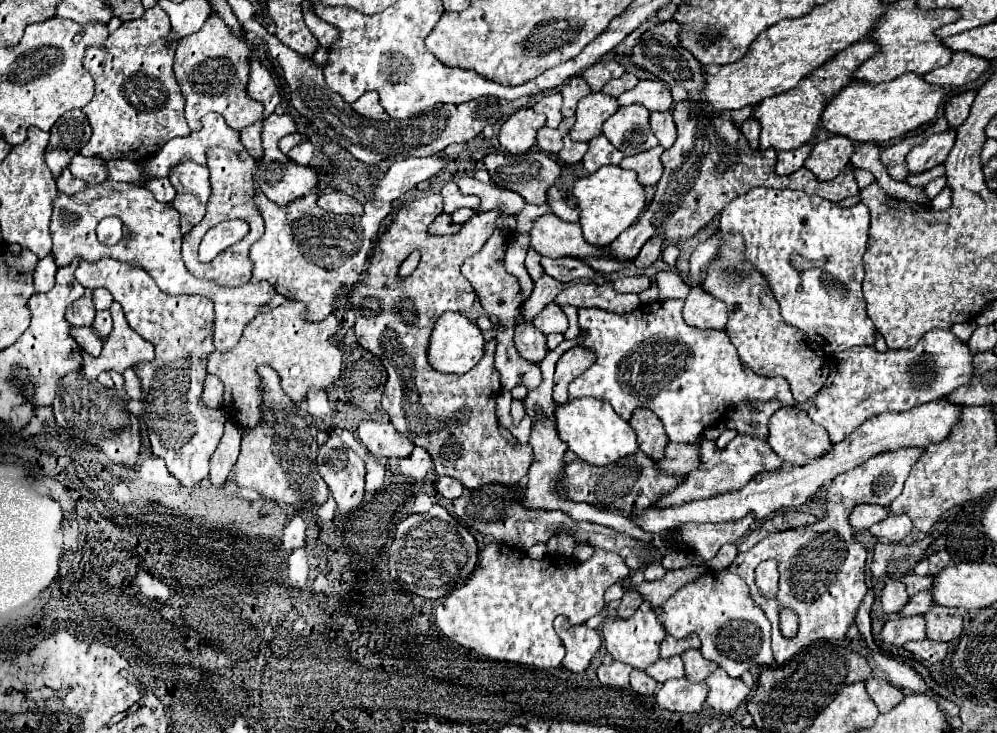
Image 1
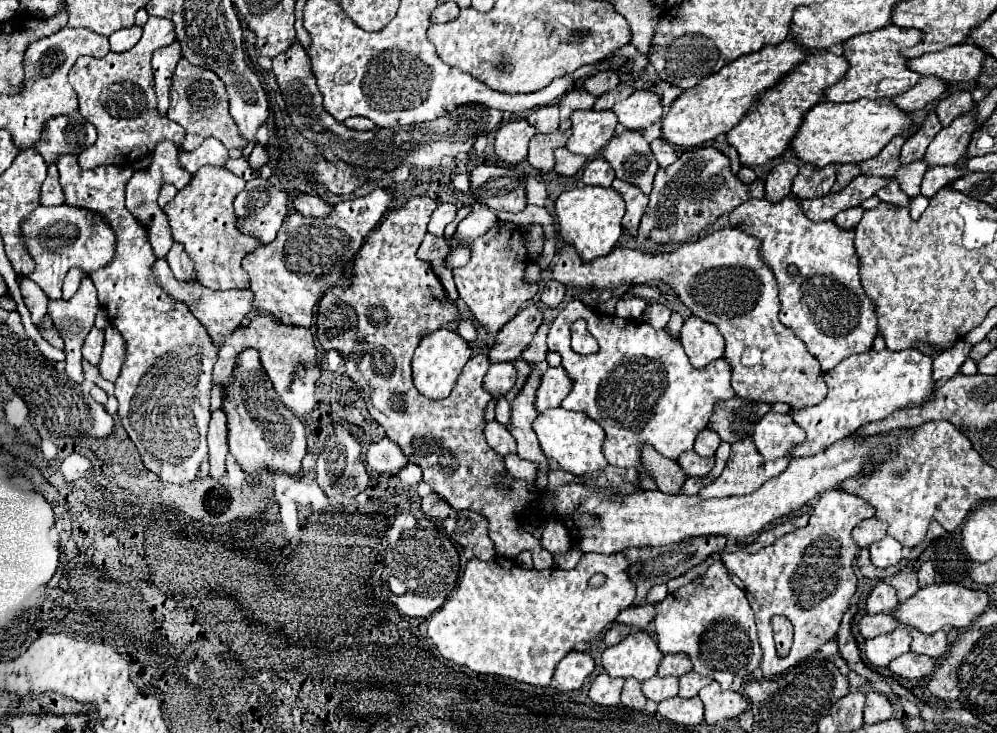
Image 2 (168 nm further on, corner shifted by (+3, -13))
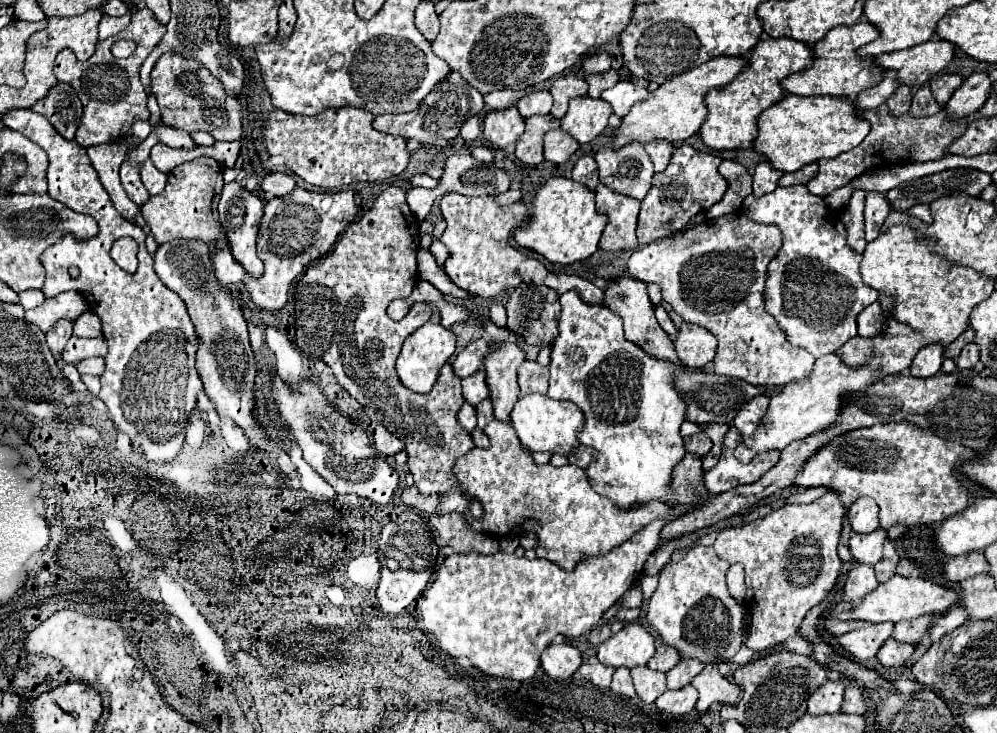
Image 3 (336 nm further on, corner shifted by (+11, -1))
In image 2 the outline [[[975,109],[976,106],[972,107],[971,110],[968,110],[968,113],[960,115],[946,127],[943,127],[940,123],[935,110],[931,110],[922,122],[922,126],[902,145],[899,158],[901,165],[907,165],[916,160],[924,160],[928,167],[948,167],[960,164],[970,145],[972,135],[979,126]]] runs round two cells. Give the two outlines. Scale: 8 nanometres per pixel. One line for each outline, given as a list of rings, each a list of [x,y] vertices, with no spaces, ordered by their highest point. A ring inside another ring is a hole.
[[[976,106],[942,127],[936,135],[924,156],[928,167],[955,166],[965,157],[972,135],[977,131]]]
[[[931,110],[924,122],[922,122],[922,126],[908,140],[905,140],[905,144],[902,145],[899,158],[901,165],[907,165],[916,160],[923,160],[928,145],[930,145],[934,136],[942,127],[935,110]]]

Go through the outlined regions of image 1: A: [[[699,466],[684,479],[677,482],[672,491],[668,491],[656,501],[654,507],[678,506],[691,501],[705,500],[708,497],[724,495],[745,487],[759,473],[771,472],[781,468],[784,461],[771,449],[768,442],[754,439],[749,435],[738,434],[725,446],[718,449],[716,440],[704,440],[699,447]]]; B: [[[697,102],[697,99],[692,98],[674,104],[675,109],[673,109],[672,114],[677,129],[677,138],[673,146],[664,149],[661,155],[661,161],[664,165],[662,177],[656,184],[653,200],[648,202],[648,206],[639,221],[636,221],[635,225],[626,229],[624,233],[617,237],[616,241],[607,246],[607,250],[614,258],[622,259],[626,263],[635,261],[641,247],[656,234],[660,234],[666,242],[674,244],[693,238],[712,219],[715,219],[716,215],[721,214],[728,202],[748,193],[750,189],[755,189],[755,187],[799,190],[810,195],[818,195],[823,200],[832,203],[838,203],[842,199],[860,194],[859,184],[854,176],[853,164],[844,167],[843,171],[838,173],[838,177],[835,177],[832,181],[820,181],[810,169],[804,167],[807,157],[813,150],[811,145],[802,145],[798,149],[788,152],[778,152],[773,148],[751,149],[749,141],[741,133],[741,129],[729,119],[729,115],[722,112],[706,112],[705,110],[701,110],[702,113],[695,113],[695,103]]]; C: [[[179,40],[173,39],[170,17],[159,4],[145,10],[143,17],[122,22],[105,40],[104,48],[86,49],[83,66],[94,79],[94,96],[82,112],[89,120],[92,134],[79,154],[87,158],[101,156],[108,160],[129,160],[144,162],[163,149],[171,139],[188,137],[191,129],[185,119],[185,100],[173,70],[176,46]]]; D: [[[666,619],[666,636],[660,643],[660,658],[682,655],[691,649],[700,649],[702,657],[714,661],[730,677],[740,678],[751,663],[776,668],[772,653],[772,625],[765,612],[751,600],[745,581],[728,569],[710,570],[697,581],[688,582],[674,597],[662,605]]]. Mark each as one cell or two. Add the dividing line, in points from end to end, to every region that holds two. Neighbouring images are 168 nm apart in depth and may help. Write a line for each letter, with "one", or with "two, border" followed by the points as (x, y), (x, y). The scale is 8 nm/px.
A: one
B: two, border (778, 152), (774, 169), (780, 175), (791, 173), (803, 166)
C: one
D: two, border (666, 634), (670, 633), (676, 638), (680, 638), (694, 632), (699, 638), (700, 648)

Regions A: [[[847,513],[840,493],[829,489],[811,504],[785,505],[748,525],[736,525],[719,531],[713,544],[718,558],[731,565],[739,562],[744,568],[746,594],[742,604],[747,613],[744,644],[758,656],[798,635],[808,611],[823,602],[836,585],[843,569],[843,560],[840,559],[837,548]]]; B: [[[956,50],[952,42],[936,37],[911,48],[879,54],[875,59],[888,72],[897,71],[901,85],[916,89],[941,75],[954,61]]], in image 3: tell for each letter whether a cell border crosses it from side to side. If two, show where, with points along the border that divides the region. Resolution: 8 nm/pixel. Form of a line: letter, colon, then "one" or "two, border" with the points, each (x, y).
A: one
B: one

